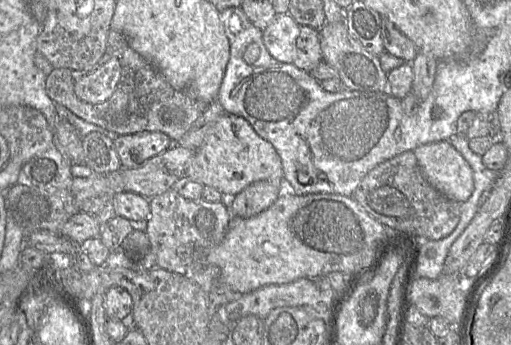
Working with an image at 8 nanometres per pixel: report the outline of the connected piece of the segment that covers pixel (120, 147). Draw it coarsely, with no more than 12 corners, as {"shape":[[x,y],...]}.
{"shape":[[162,132],[119,135],[123,168],[134,169],[173,145]]}

